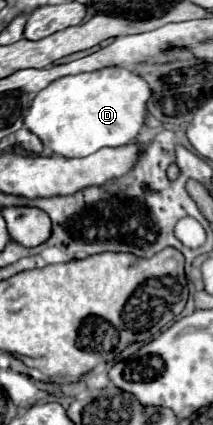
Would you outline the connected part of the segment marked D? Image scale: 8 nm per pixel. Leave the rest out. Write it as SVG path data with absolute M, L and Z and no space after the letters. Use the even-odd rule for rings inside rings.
M108 66L54 80L36 94L24 124L52 154L80 158L100 148L116 148L136 140L144 126L148 100L150 86L138 74L124 66Z

